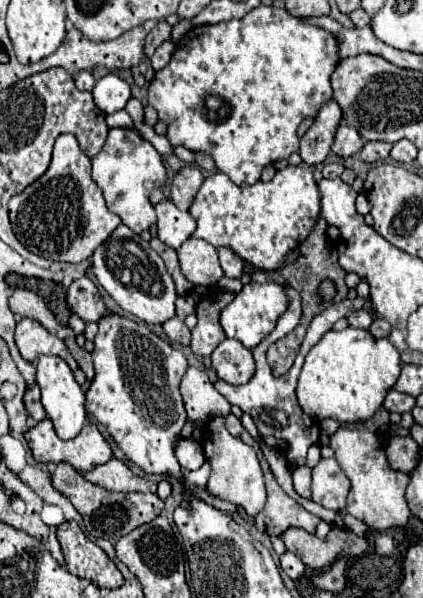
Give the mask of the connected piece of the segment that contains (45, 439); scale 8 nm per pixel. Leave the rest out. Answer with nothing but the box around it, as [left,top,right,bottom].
[25,419,113,473]

